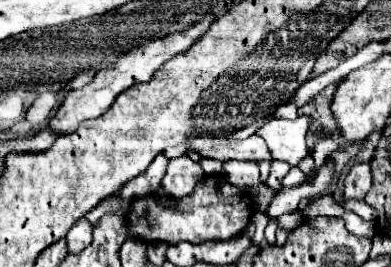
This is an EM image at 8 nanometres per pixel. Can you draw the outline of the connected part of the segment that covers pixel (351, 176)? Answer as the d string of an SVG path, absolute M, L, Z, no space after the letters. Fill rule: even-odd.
M354 164L350 172L346 174L344 180L344 198L350 200L364 200L366 192L372 186L372 176L370 176L370 164Z

